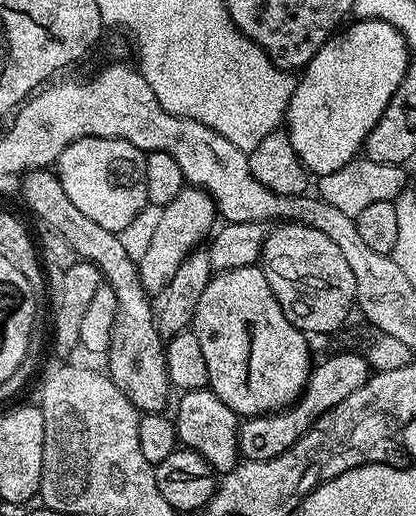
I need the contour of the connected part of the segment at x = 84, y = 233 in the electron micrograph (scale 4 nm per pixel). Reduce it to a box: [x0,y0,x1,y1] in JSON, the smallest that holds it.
[21,169,172,414]

